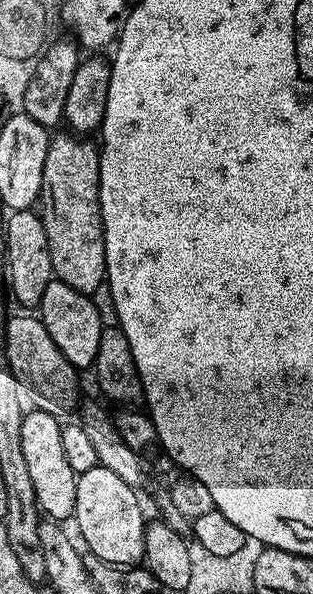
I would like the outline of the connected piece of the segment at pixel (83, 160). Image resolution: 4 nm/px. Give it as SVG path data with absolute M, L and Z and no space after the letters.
M73 132L54 134L48 144L48 156L44 156L44 180L40 199L40 217L44 232L48 236L48 252L52 256L54 278L76 288L76 292L93 295L94 290L103 289L106 281L106 249L104 248L104 228L102 209L98 199L100 188L100 150L90 143L91 139Z

